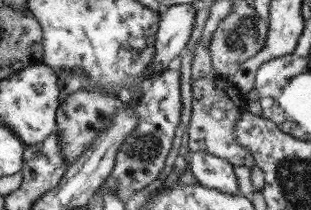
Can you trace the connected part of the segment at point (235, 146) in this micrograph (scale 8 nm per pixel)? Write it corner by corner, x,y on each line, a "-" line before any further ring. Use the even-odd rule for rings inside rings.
214,73
202,79
192,80
192,114
188,129
188,151
210,154
224,159
235,166
246,166
251,169
255,164
254,157
244,149
235,131
239,117
246,111
244,96
237,90
230,79
221,78

